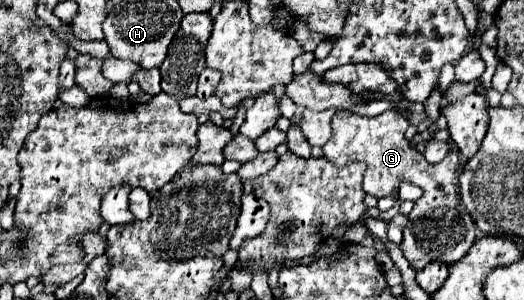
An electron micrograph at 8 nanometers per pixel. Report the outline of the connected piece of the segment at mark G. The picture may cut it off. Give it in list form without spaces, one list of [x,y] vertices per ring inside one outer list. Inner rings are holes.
[[[338,110],[332,118],[332,136],[324,146],[324,156],[336,164],[366,162],[368,168],[364,174],[364,192],[376,198],[396,194],[402,182],[420,186],[424,194],[414,202],[414,208],[408,216],[408,226],[404,228],[404,240],[400,244],[402,254],[414,270],[422,270],[422,266],[428,262],[458,262],[476,240],[476,224],[460,204],[458,194],[462,160],[458,152],[448,152],[442,162],[428,164],[424,156],[404,138],[406,128],[408,122],[392,110],[386,110],[374,118]]]

